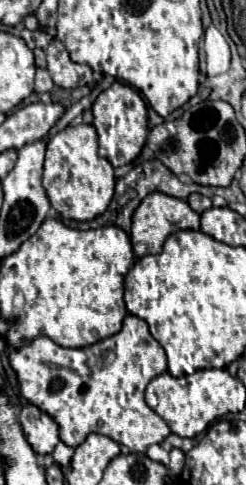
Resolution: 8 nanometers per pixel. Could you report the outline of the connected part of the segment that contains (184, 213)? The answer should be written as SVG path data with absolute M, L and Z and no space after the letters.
M147 194L143 202L137 206L133 214L133 226L131 226L131 244L137 258L143 258L147 254L159 254L163 250L163 242L169 234L177 230L199 230L199 214L179 198L171 198L167 194Z

